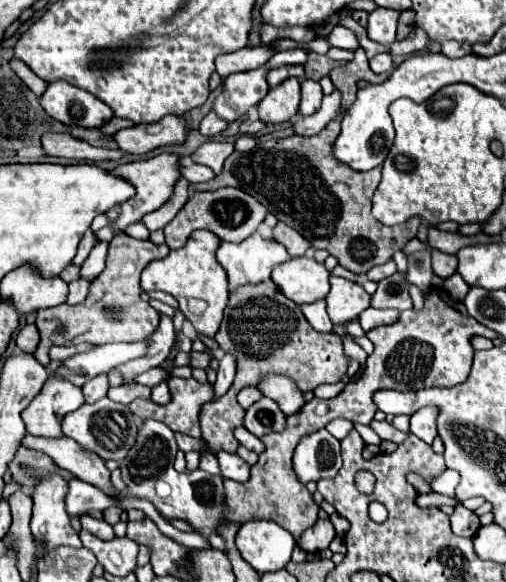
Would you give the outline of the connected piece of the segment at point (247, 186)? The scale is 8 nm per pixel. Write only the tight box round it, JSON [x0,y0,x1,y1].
[194,120,420,274]

